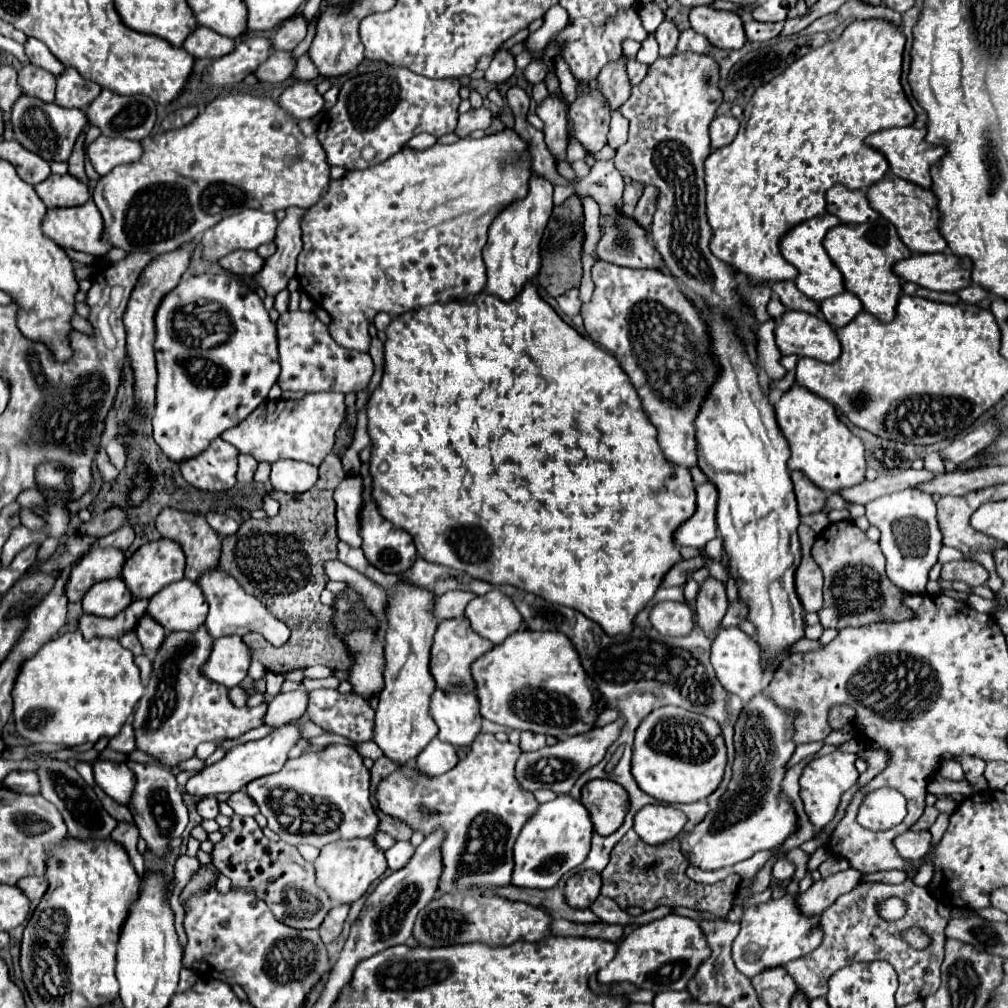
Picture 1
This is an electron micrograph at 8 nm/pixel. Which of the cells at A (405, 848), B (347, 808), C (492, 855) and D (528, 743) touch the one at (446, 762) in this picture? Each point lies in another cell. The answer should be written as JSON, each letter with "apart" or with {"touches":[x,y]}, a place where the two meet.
{"A":"apart","B":"apart","C":{"touches":[434,775]},"D":"apart"}

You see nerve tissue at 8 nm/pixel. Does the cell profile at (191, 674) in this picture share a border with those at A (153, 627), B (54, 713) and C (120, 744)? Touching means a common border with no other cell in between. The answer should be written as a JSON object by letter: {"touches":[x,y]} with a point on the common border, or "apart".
{"A":{"touches":[161,646]},"B":{"touches":[138,703]},"C":{"touches":[133,734]}}

